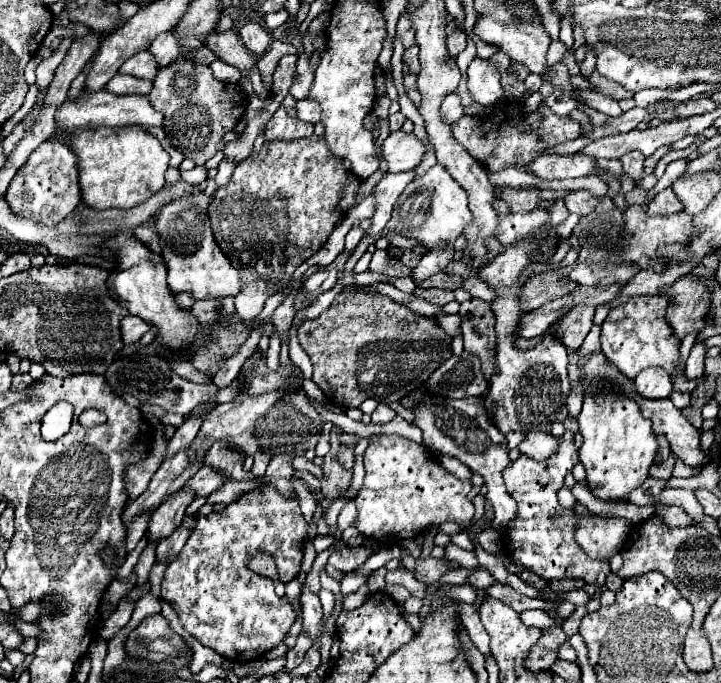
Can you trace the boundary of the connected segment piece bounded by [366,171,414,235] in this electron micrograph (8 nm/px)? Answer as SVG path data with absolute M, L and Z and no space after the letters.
M406 171L406 173L386 173L380 183L374 187L374 201L376 201L376 211L370 217L372 227L366 235L380 235L386 227L386 223L390 221L390 213L392 207L396 203L396 199L400 197L400 193L406 189L406 185L414 179L414 171Z

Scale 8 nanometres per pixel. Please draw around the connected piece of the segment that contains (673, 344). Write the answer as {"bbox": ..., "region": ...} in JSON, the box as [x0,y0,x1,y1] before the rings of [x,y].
{"bbox":[600,295,702,393],"region":[[[642,295],[642,299],[628,299],[628,303],[624,303],[622,307],[610,309],[606,321],[602,323],[602,337],[600,337],[602,351],[608,357],[608,361],[614,363],[630,379],[634,379],[646,367],[664,367],[674,379],[674,387],[678,387],[682,393],[690,393],[698,383],[702,383],[702,379],[688,381],[682,373],[680,375],[674,373],[674,363],[678,361],[680,343],[672,337],[672,329],[664,317],[666,307],[668,301],[664,297]]]}

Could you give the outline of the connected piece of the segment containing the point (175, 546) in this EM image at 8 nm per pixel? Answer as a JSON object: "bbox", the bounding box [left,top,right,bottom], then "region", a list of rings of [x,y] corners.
{"bbox":[156,517,194,565],"region":[[[184,517],[184,523],[170,537],[166,537],[166,539],[162,539],[158,543],[158,547],[156,547],[156,561],[166,563],[166,565],[172,563],[178,557],[178,553],[182,551],[192,527],[194,527],[194,519]]]}

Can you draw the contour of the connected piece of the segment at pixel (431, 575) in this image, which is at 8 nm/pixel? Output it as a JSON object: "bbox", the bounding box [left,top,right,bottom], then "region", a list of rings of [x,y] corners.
{"bbox":[414,557,454,585],"region":[[[428,557],[428,559],[418,559],[414,577],[416,577],[418,581],[424,581],[424,583],[430,585],[432,579],[440,579],[440,577],[446,575],[448,571],[454,571],[454,567],[450,565],[448,559],[434,559],[434,557]]]}

